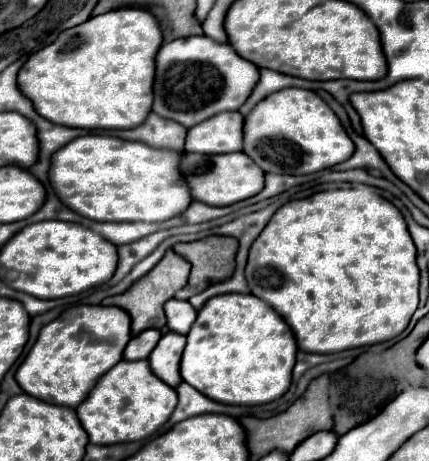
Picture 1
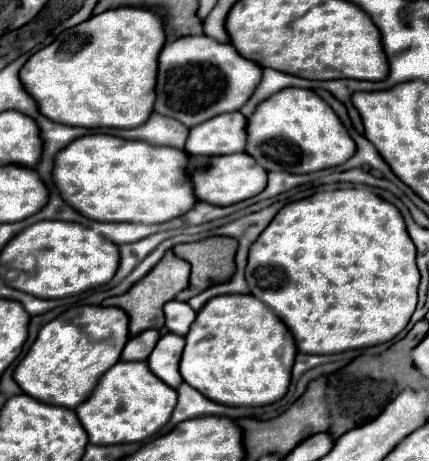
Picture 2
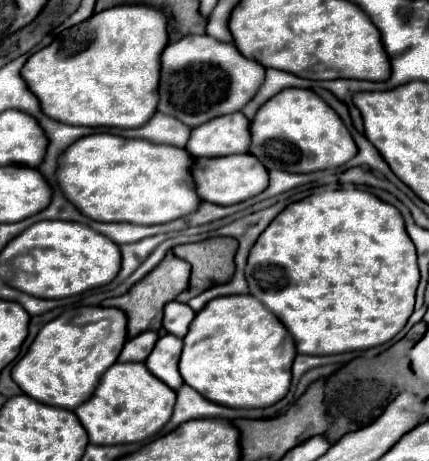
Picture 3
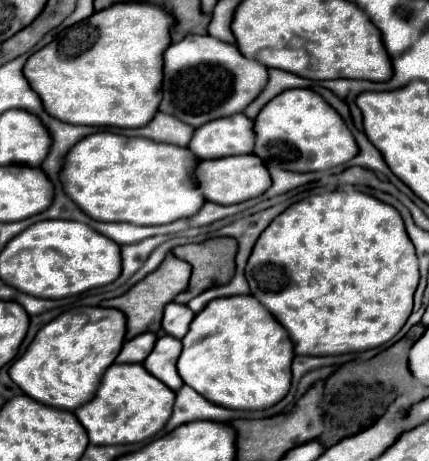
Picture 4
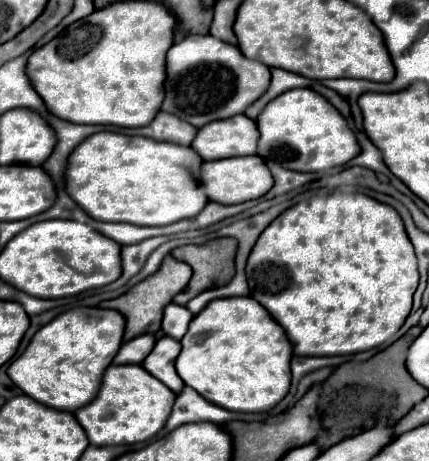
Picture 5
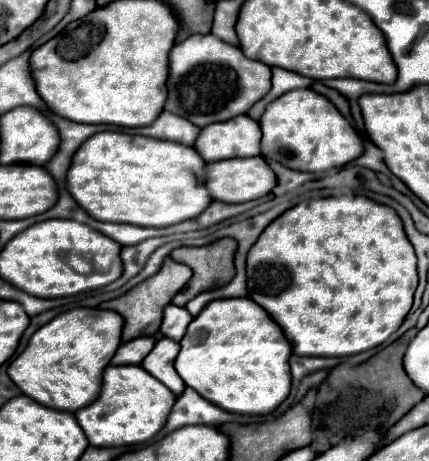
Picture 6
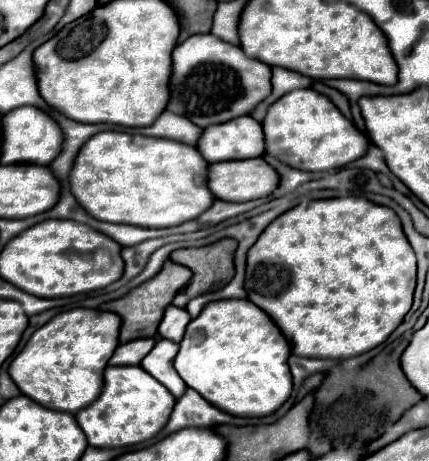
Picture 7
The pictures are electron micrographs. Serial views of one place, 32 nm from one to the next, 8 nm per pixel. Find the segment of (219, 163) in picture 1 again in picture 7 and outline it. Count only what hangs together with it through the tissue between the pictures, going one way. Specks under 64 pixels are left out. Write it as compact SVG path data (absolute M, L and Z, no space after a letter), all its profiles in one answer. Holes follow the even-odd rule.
M264 158L210 164L208 188L218 200L248 202L270 196L280 184L278 172Z

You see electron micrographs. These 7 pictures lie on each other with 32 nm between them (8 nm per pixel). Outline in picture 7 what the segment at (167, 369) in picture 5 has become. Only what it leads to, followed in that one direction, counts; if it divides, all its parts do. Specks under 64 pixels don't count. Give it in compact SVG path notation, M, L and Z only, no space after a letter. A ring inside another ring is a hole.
M158 340L152 352L142 360L142 368L150 372L160 384L164 384L170 394L178 400L186 392L186 382L180 378L180 374L174 368L174 356L178 352L178 344L170 340Z

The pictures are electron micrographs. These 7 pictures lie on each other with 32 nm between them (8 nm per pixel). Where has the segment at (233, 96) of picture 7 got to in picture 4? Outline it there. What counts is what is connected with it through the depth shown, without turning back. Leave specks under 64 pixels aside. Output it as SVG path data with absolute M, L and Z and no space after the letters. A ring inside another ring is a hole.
M188 34L164 52L164 98L160 102L160 112L172 114L182 122L200 128L206 122L244 112L266 84L268 68L256 60L244 58L234 44L226 44L208 34Z

